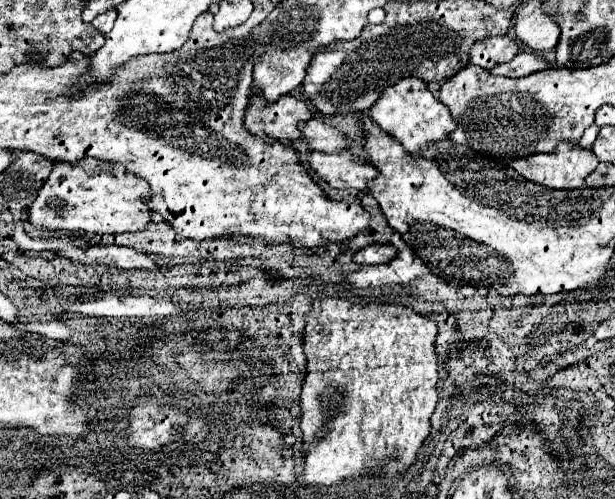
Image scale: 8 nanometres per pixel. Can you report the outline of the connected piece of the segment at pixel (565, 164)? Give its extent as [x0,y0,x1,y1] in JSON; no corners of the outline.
[511,142,599,190]

